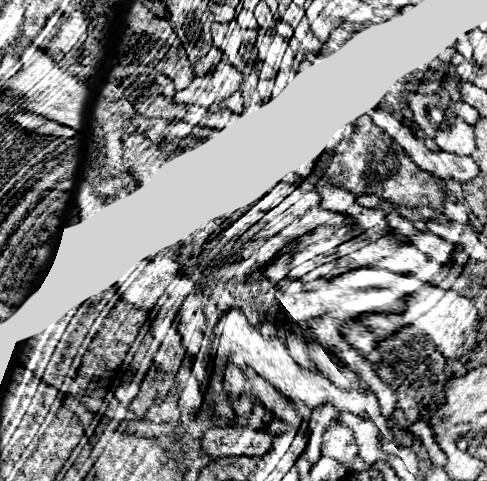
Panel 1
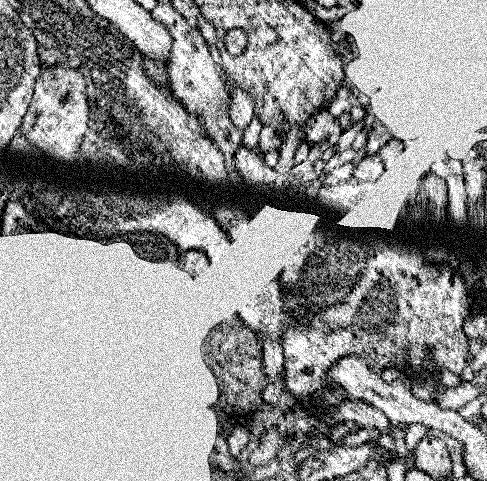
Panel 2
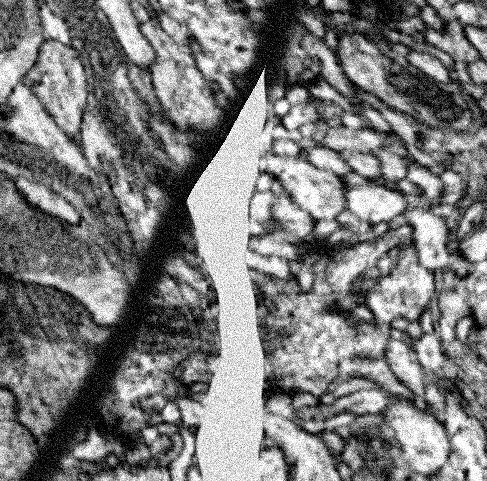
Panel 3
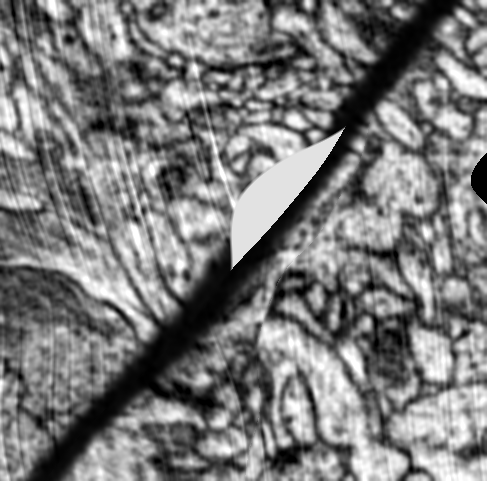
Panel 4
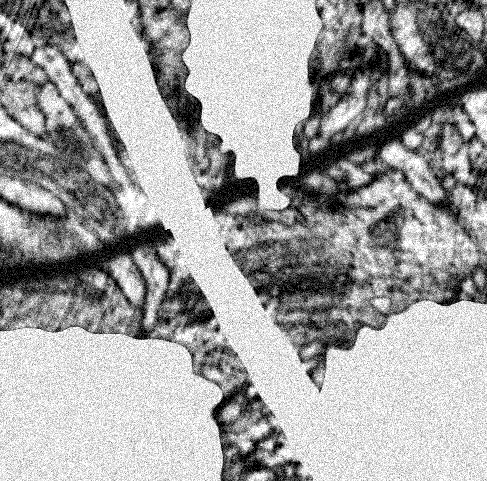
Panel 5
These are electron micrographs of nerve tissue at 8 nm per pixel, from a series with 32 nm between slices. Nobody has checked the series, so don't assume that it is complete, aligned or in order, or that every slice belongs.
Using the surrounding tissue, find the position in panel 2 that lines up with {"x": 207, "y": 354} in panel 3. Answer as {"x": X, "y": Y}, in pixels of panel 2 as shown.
{"x": 378, "y": 337}

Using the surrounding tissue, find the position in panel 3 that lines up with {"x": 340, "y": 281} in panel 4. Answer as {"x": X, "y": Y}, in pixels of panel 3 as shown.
{"x": 327, "y": 391}

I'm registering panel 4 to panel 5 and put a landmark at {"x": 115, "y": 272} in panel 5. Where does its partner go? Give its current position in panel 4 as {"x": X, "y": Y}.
{"x": 124, "y": 311}

